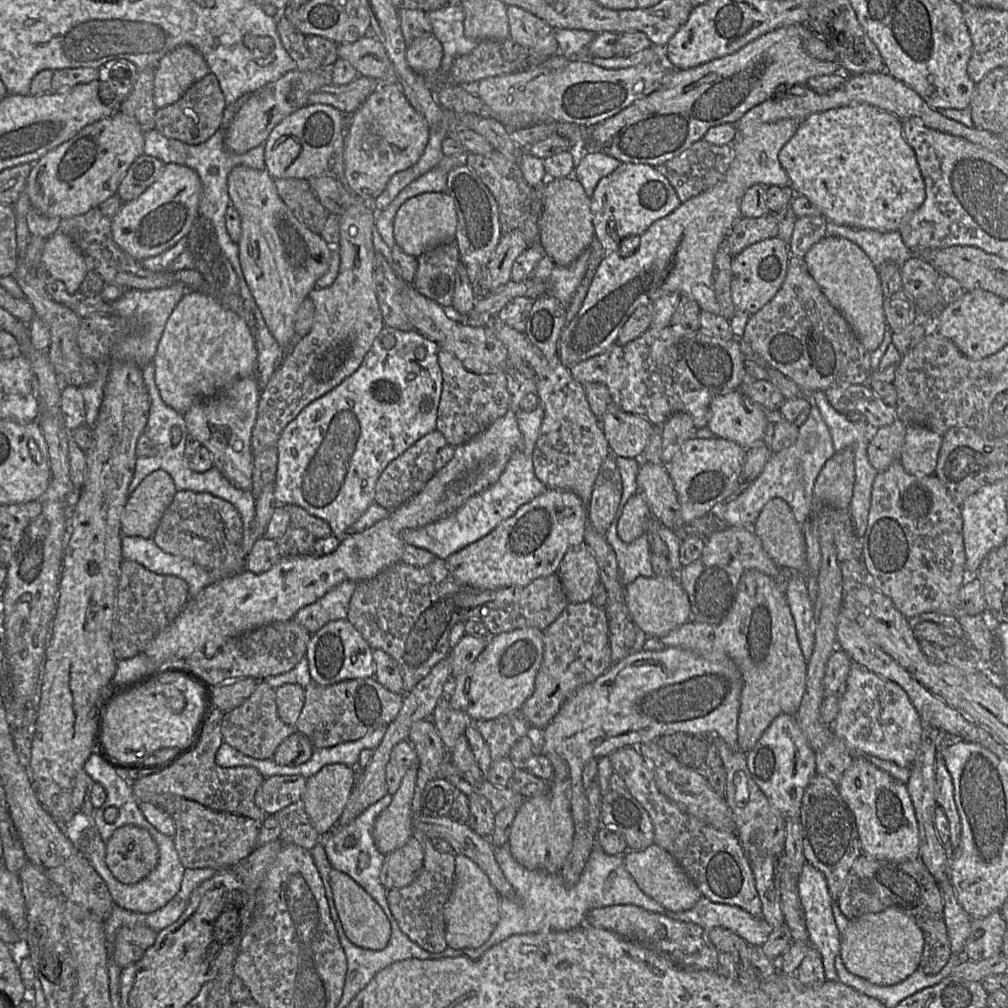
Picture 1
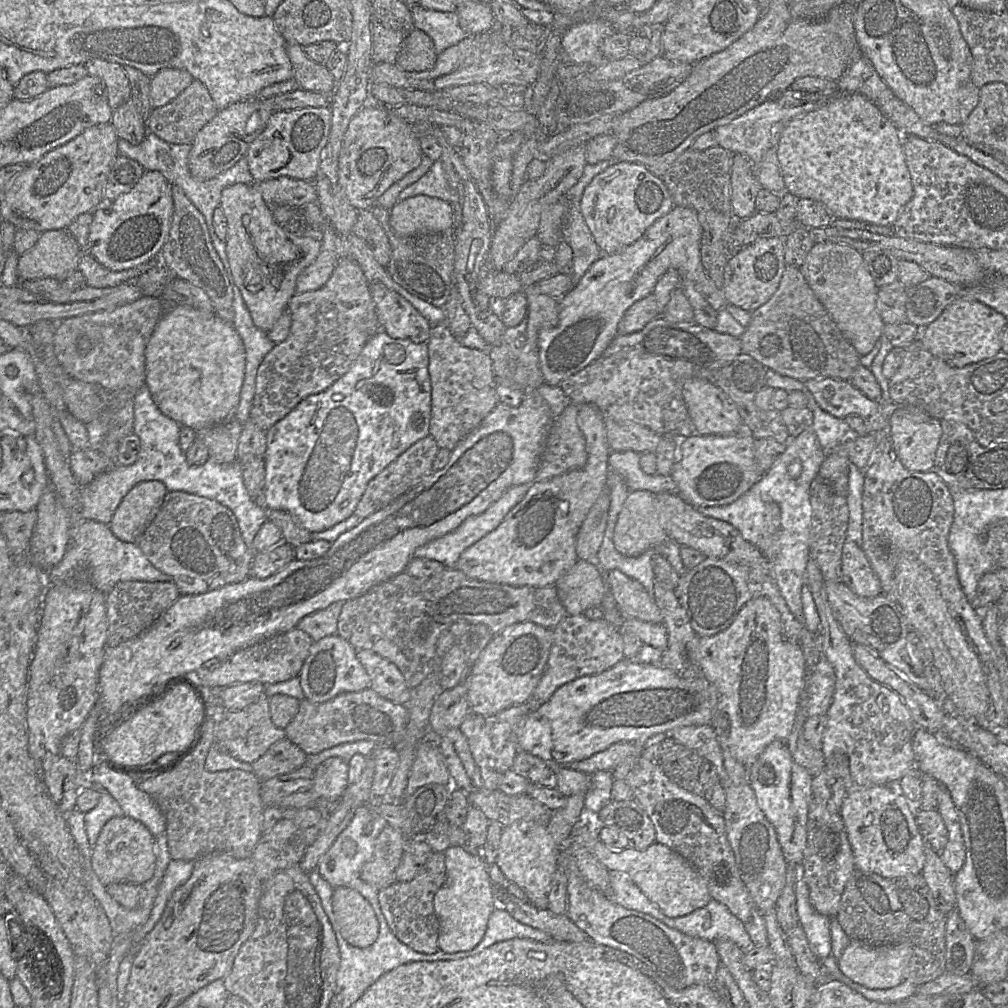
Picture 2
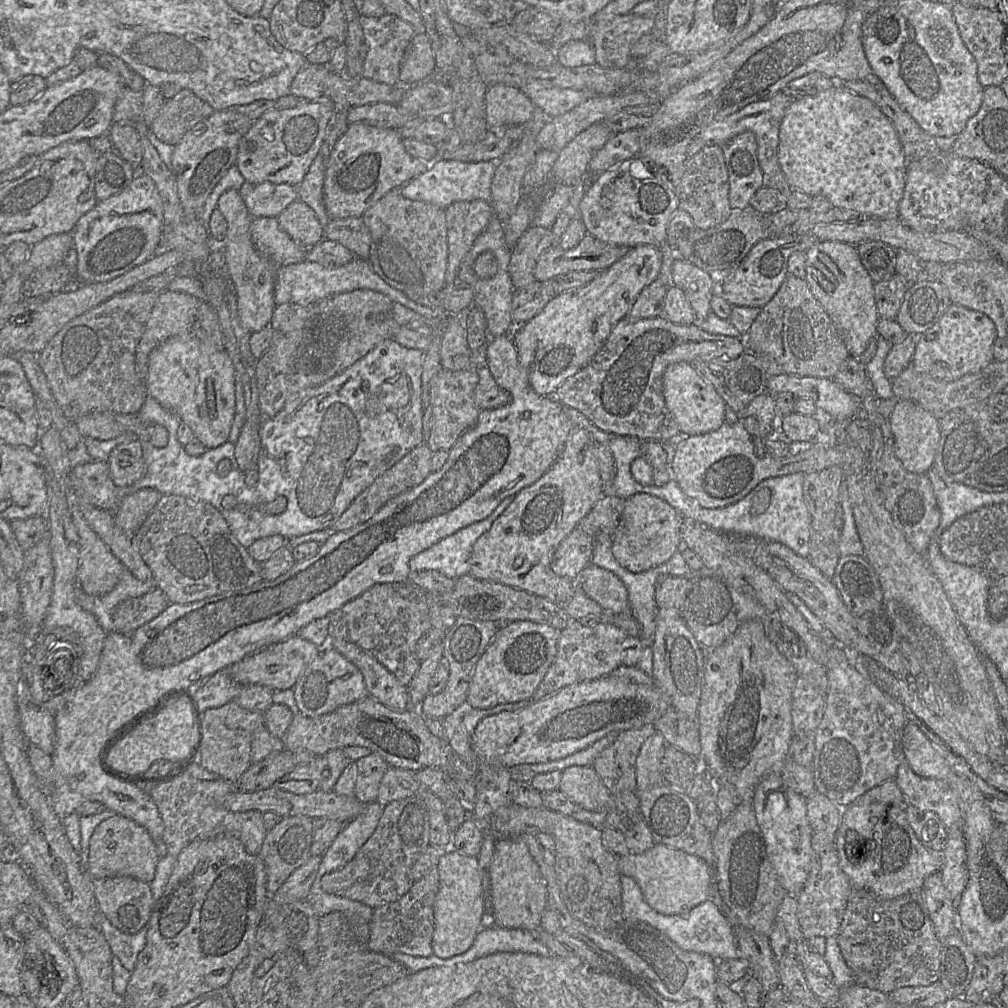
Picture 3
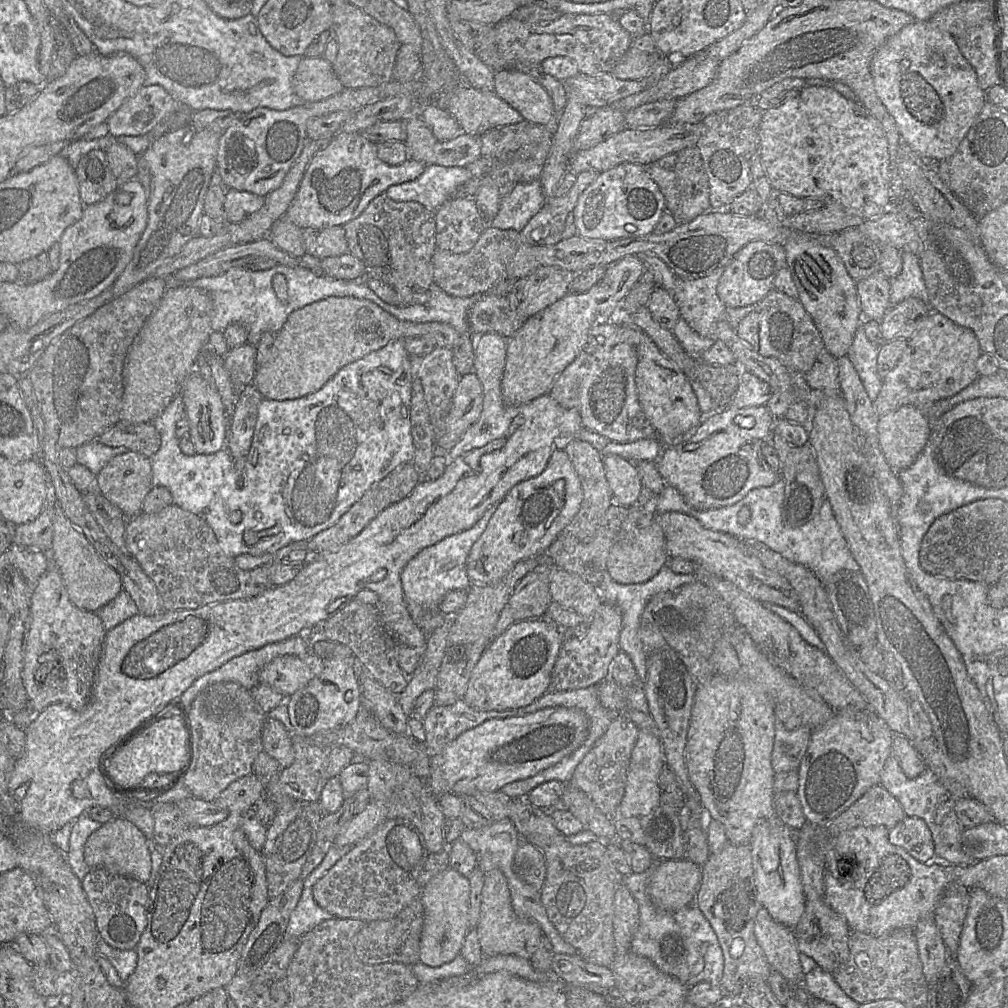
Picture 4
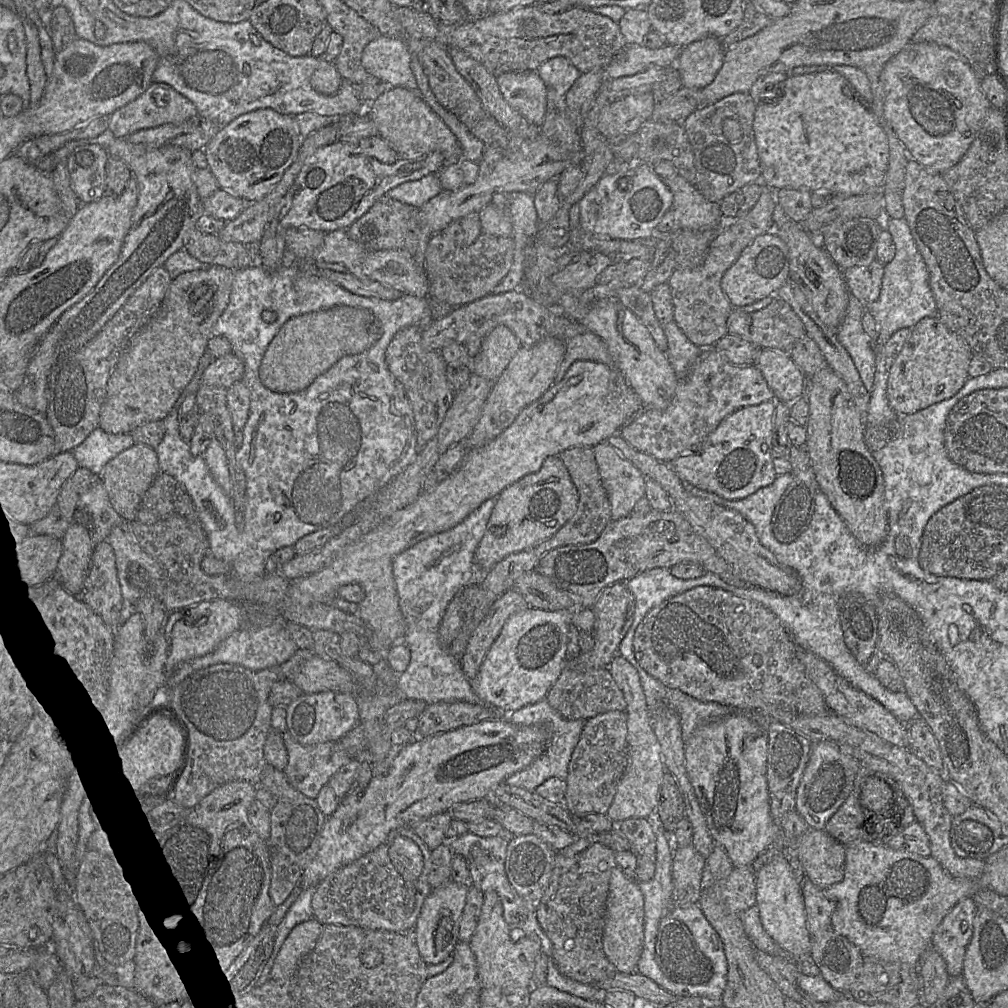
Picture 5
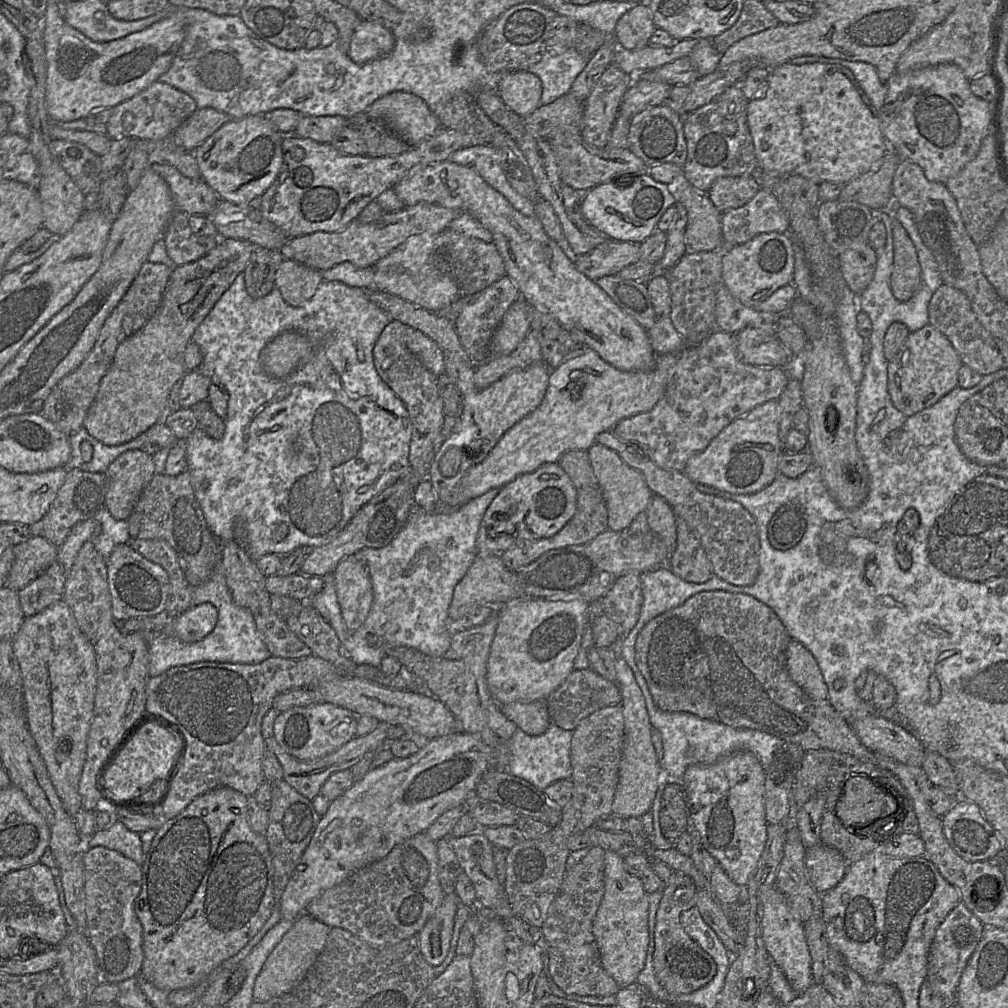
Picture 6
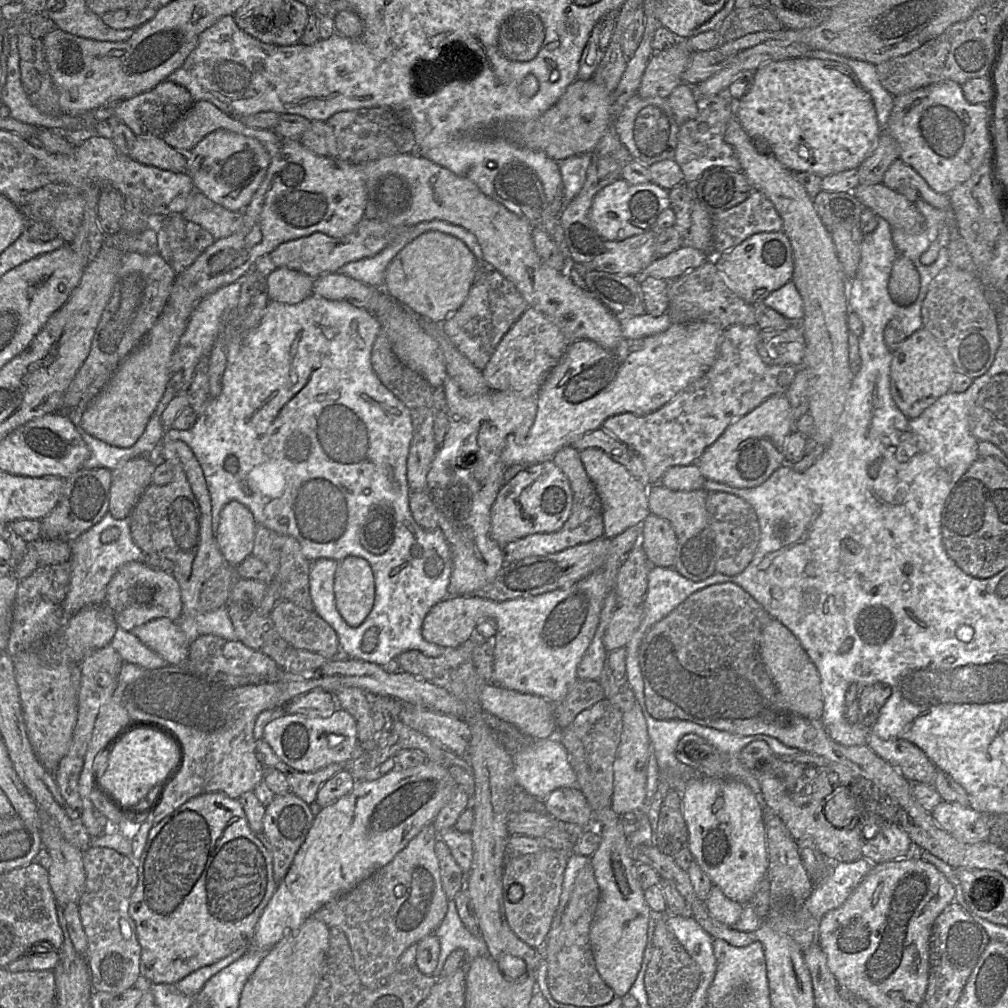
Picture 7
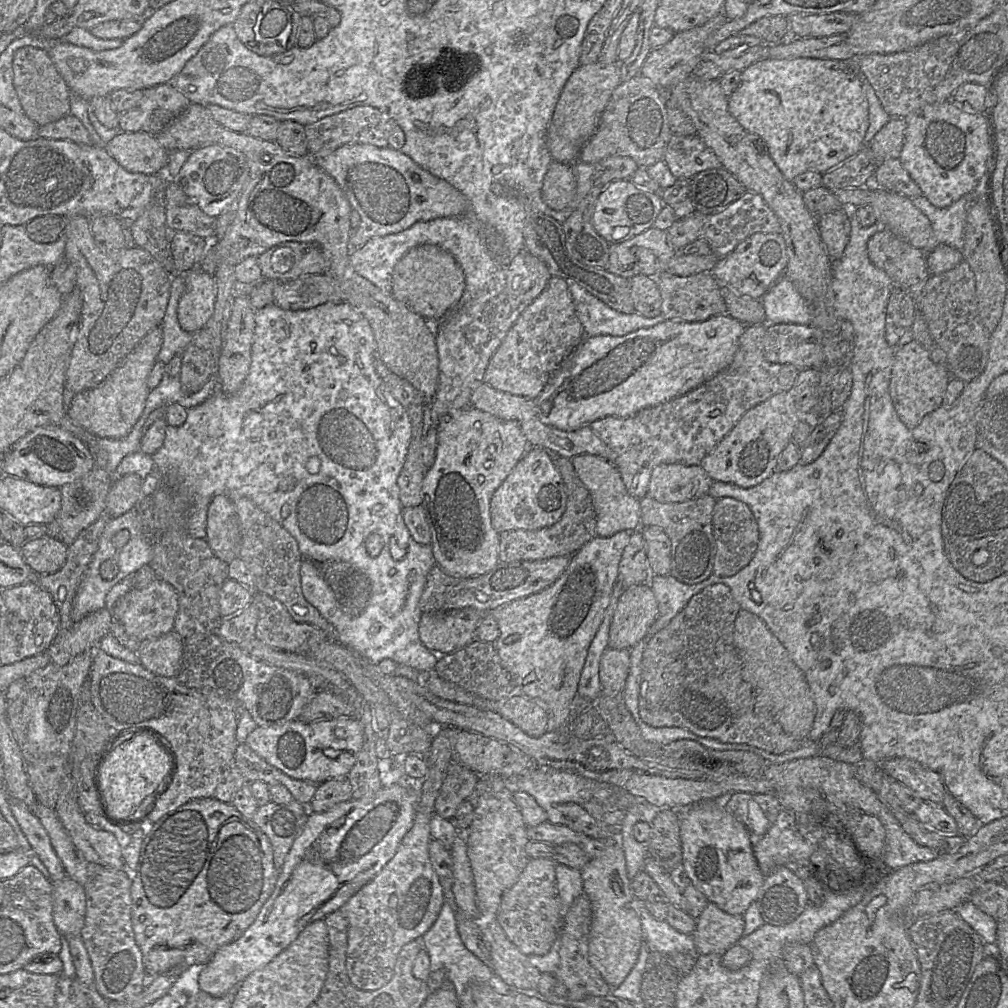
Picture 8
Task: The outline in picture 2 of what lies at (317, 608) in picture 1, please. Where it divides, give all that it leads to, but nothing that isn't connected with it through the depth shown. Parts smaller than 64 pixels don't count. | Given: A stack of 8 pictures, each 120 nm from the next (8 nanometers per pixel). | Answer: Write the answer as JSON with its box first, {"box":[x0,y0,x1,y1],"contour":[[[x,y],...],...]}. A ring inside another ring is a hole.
{"box":[297,601,345,642],"contour":[[[336,601],[325,609],[303,617],[297,627],[309,634],[314,642],[336,634],[338,618],[345,602]]]}

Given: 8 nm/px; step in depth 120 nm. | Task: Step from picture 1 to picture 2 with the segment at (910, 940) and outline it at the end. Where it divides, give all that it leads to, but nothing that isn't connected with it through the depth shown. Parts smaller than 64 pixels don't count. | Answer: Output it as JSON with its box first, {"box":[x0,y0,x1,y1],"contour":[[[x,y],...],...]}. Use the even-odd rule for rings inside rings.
{"box":[838,941,913,989],"contour":[[[849,941],[838,960],[840,971],[853,982],[866,988],[887,989],[905,981],[906,970],[913,954],[909,943],[868,946],[858,941]]]}

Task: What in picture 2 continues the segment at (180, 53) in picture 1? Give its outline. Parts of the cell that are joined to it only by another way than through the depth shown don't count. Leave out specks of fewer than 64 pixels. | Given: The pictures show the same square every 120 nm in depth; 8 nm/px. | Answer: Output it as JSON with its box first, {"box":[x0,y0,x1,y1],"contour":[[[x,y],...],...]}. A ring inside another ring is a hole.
{"box":[150,68,194,108],"contour":[[[164,68],[151,77],[150,102],[152,108],[159,108],[175,99],[194,81],[184,69]]]}

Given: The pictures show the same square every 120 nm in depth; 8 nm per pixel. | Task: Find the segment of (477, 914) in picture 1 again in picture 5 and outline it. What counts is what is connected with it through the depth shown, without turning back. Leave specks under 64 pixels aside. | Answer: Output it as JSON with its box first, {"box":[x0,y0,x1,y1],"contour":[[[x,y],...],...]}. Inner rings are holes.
{"box":[413,880,468,965],"contour":[[[451,880],[441,887],[434,888],[425,899],[413,930],[420,954],[428,965],[439,964],[454,952],[459,942],[459,924],[468,891],[468,887]]]}

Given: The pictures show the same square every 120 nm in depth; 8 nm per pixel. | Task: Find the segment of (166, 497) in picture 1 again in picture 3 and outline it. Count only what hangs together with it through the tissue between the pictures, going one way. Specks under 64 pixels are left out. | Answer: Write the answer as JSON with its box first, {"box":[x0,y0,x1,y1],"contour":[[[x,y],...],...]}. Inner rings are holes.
{"box":[115,488,162,536],"contour":[[[141,488],[123,499],[115,512],[117,526],[132,536],[155,508],[162,494],[154,488]]]}

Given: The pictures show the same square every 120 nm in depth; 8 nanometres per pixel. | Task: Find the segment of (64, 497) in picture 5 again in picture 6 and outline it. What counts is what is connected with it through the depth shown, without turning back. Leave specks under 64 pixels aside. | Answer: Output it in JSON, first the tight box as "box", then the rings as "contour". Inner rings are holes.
{"box":[29,468,106,548],"contour":[[[80,468],[67,469],[65,481],[46,514],[39,521],[29,525],[31,535],[43,537],[60,548],[75,524],[92,518],[105,505],[106,490],[105,473],[84,471]]]}

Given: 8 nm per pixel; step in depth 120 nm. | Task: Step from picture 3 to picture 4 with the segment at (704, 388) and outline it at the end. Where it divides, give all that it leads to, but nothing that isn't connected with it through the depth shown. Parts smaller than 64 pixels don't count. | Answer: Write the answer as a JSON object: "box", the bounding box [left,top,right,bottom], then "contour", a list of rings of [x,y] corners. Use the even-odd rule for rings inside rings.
{"box":[636,331,704,439],"contour":[[[641,331],[641,339],[636,346],[636,351],[638,358],[636,368],[638,398],[657,435],[664,439],[688,436],[704,418],[689,379],[643,331]]]}

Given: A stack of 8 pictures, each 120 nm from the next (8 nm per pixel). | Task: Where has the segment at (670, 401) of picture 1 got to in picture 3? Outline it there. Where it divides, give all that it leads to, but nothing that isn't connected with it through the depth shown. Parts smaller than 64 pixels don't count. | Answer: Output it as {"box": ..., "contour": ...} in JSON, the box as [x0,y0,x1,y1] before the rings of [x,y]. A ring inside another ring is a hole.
{"box":[554,316,746,443],"contour":[[[662,316],[630,321],[625,317],[611,331],[608,339],[595,356],[573,376],[567,378],[554,396],[563,405],[583,413],[590,422],[609,434],[674,443],[681,437],[679,426],[665,404],[662,377],[673,363],[691,363],[694,360],[734,359],[746,351],[744,336],[740,338],[709,334],[695,324],[678,325]]]}

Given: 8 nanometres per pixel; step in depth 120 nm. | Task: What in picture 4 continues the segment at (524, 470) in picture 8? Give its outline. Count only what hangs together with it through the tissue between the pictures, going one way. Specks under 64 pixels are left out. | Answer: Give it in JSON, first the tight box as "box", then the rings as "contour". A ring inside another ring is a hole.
{"box":[466,450,583,584],"contour":[[[556,450],[539,475],[516,484],[501,500],[496,512],[466,561],[472,584],[496,584],[523,559],[545,556],[547,549],[579,512],[583,500],[580,479],[565,450]]]}

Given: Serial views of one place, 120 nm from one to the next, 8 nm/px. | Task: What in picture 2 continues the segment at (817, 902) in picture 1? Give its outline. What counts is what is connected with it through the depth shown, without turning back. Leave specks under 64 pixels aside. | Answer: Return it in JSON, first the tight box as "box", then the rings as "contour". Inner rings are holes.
{"box":[795,877,831,966],"contour":[[[799,877],[796,882],[795,895],[796,913],[800,926],[802,926],[812,953],[822,966],[821,960],[831,954],[831,918],[815,910],[810,902],[809,887],[802,877]]]}

